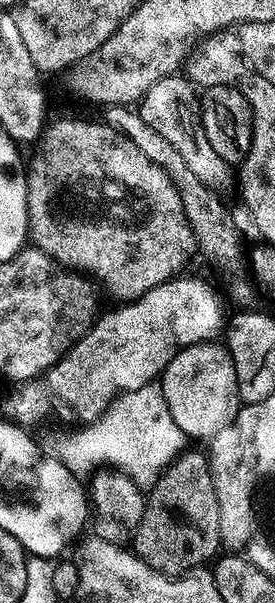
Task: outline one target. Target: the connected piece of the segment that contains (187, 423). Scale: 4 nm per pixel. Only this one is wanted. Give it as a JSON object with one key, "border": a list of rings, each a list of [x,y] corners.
{"border":[[[203,342],[185,348],[161,371],[159,380],[169,411],[180,428],[204,441],[218,435],[239,413],[230,350],[220,342]]]}

